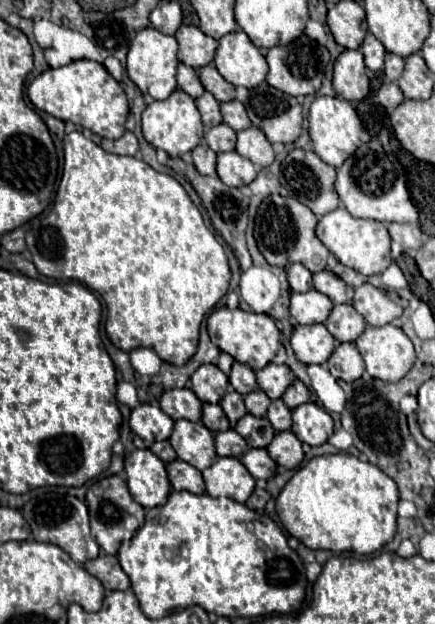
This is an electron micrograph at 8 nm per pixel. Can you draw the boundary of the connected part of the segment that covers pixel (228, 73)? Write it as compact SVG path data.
M241 28L219 40L215 66L227 82L245 88L259 86L269 70L265 56L259 52L259 48L253 46Z

